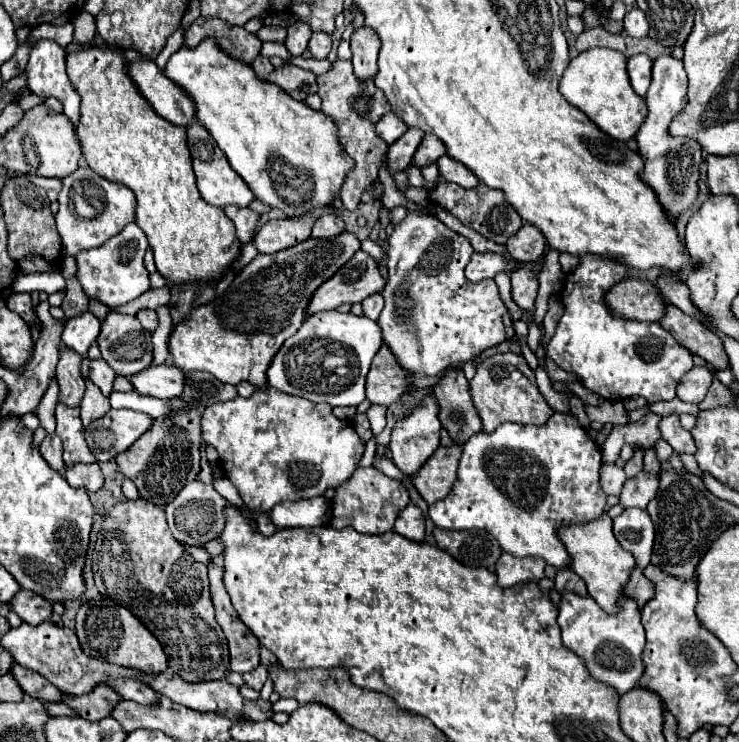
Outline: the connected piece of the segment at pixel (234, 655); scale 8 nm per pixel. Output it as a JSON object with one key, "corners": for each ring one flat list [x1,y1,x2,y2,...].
{"corners":[[208,563,208,579,210,579,210,597,216,609,216,619,224,629,230,649,230,669,236,673,248,673,260,663,260,641,256,635,238,619,230,597,222,583,222,569,216,563]]}

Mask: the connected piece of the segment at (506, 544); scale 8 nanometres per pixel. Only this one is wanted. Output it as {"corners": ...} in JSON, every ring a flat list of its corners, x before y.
{"corners":[[556,413,542,427,504,423,498,431,490,435,478,433,464,443,458,481,446,499,430,505,430,517,440,529,484,529,494,535,504,553,514,557,542,557,548,565,566,569,570,567,570,555,558,537,560,527,590,523,606,511,606,495,602,495,598,487,600,465,600,447,572,415]]}

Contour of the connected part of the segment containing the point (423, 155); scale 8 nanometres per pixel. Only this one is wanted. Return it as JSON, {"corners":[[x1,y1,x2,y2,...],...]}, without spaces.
{"corners":[[424,135,420,147,418,147,416,153,414,153,412,165,416,165,418,169,422,169,422,167,426,167,426,165,432,165,432,163,434,163,440,155,444,155,444,153,446,153,446,147,444,147,444,143,442,143,438,137,434,137,434,135]]}

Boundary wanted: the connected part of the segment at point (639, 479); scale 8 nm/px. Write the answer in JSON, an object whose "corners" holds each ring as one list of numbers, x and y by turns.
{"corners":[[640,471,640,475,636,475,634,479,626,479,620,493,620,505,624,509,630,507,646,509,648,501,656,495,656,491,658,491,658,475]]}

